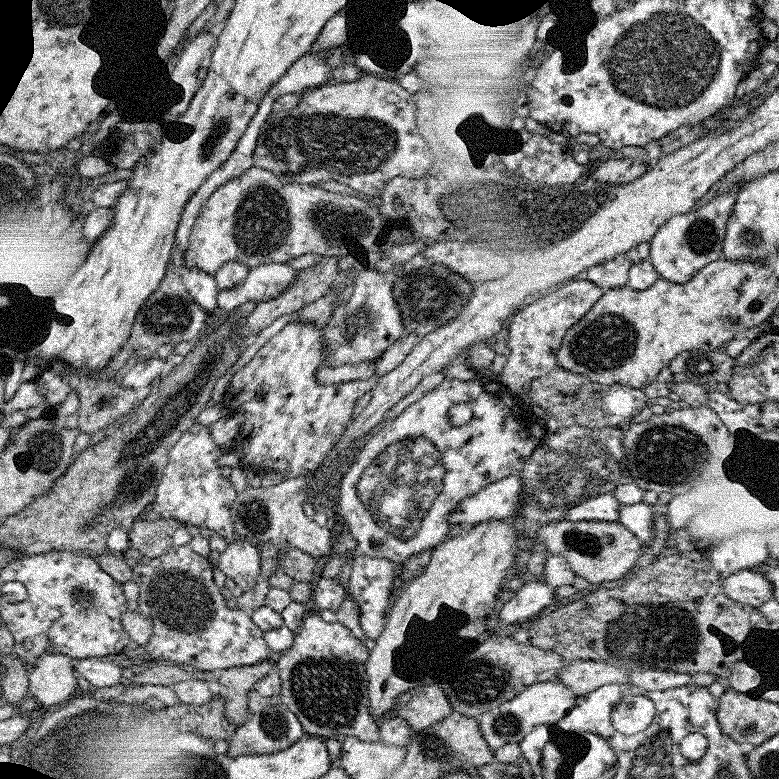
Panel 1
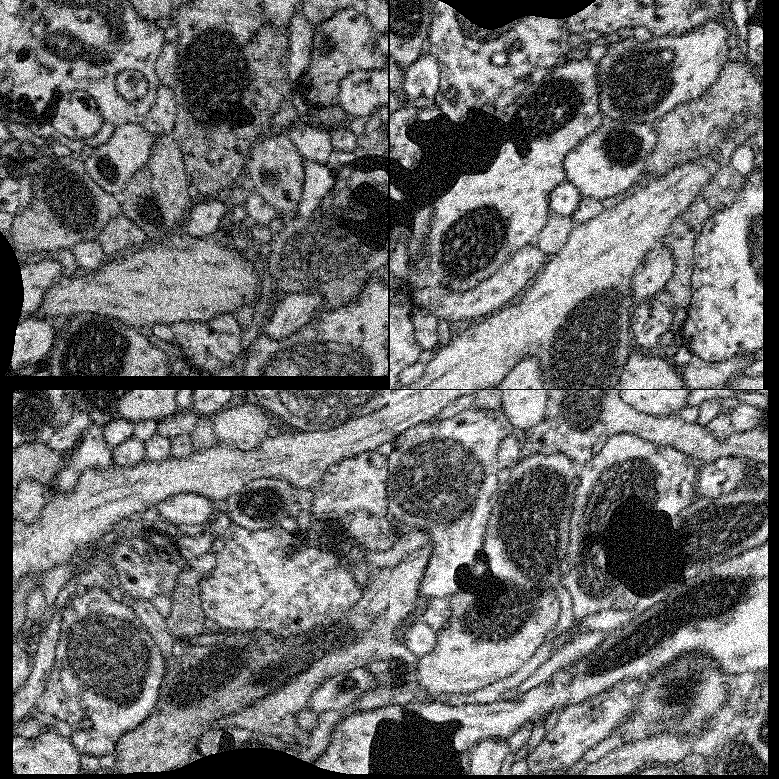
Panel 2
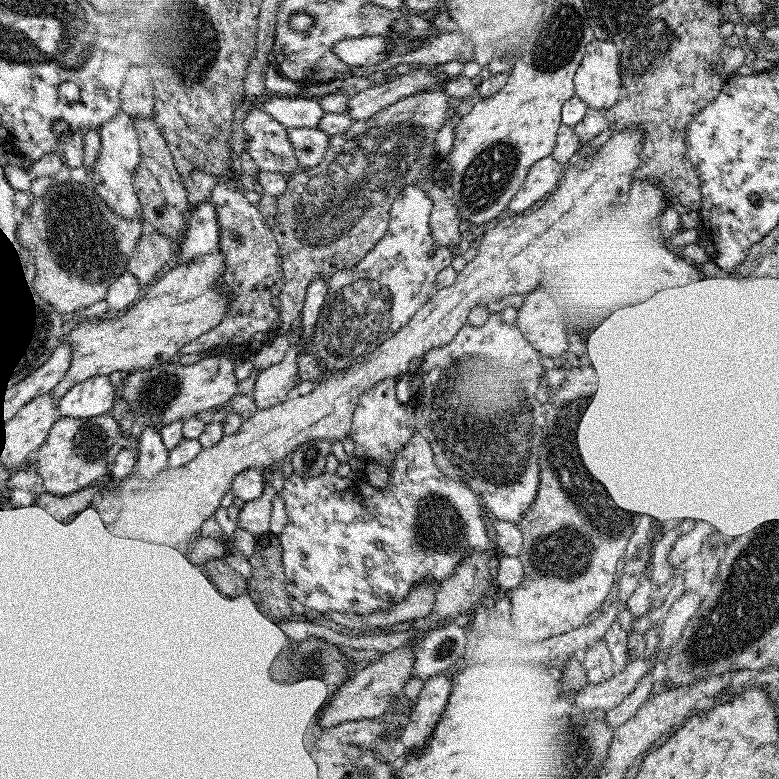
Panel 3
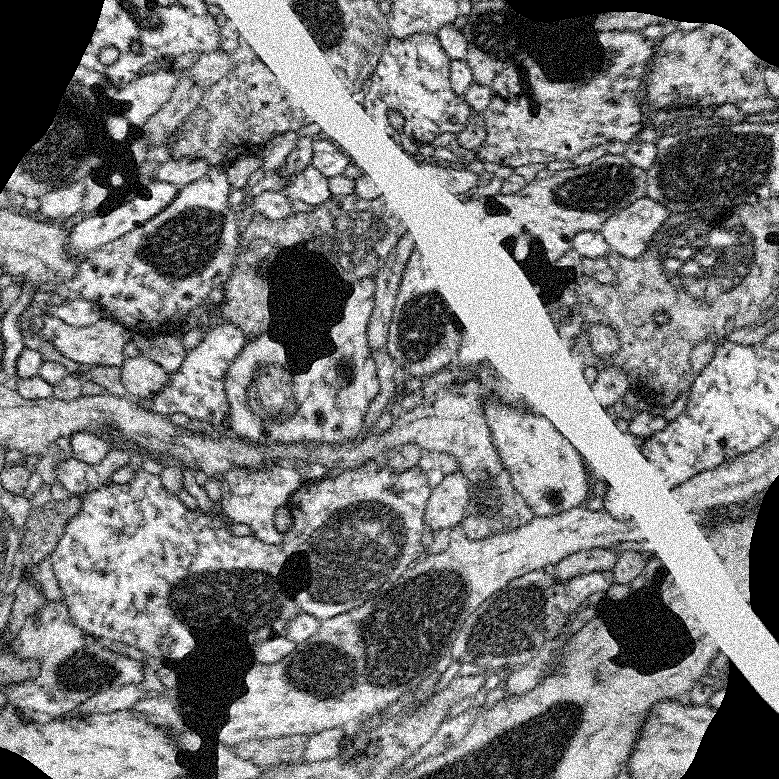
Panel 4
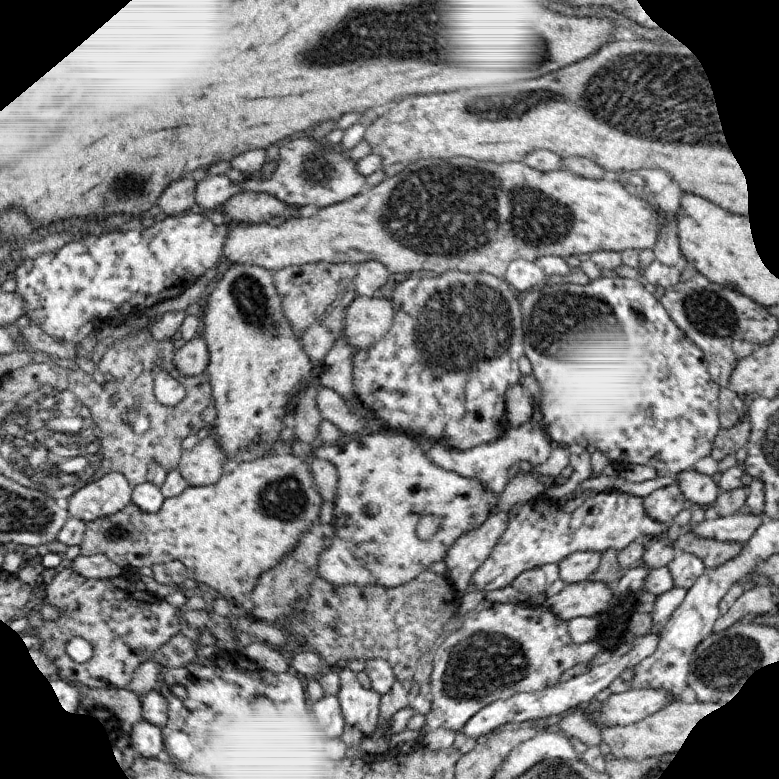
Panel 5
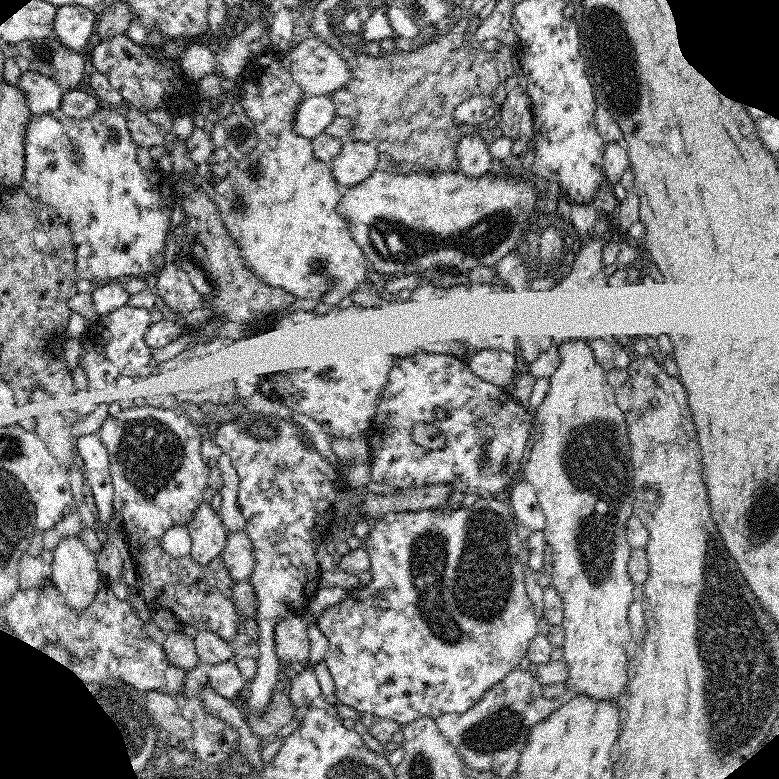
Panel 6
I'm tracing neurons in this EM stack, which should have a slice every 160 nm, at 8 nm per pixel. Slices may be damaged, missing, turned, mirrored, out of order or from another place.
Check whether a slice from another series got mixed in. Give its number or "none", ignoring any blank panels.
none

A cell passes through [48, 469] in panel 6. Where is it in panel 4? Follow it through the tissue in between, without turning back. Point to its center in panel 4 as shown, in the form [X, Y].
[62, 205]

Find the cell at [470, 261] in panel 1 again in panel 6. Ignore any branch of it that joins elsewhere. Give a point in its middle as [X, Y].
[497, 368]

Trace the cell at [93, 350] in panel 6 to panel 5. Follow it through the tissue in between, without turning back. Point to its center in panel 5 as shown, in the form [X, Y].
[361, 708]

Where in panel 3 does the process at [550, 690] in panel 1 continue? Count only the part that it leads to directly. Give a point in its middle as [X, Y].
[112, 181]

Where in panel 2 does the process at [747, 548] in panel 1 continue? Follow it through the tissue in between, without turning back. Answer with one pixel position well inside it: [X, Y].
[302, 32]

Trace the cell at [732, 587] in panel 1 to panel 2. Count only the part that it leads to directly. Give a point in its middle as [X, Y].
[279, 5]

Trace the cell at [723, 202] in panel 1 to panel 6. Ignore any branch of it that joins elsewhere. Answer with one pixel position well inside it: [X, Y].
[319, 70]

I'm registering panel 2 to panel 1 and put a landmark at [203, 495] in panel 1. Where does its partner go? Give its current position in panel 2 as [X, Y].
[265, 567]

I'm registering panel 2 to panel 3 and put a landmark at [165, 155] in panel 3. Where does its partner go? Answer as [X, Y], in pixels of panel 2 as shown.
[167, 154]

